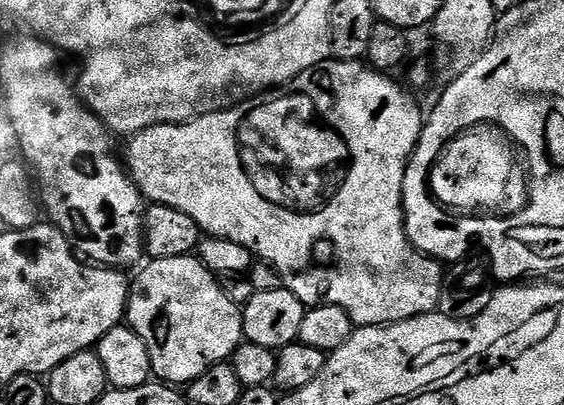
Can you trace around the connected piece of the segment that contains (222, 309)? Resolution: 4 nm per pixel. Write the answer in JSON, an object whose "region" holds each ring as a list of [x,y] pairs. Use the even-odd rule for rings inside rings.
{"region":[[[199,256],[147,263],[136,278],[131,278],[126,321],[150,351],[152,377],[169,387],[187,387],[210,367],[231,358],[244,340],[244,315]]]}

